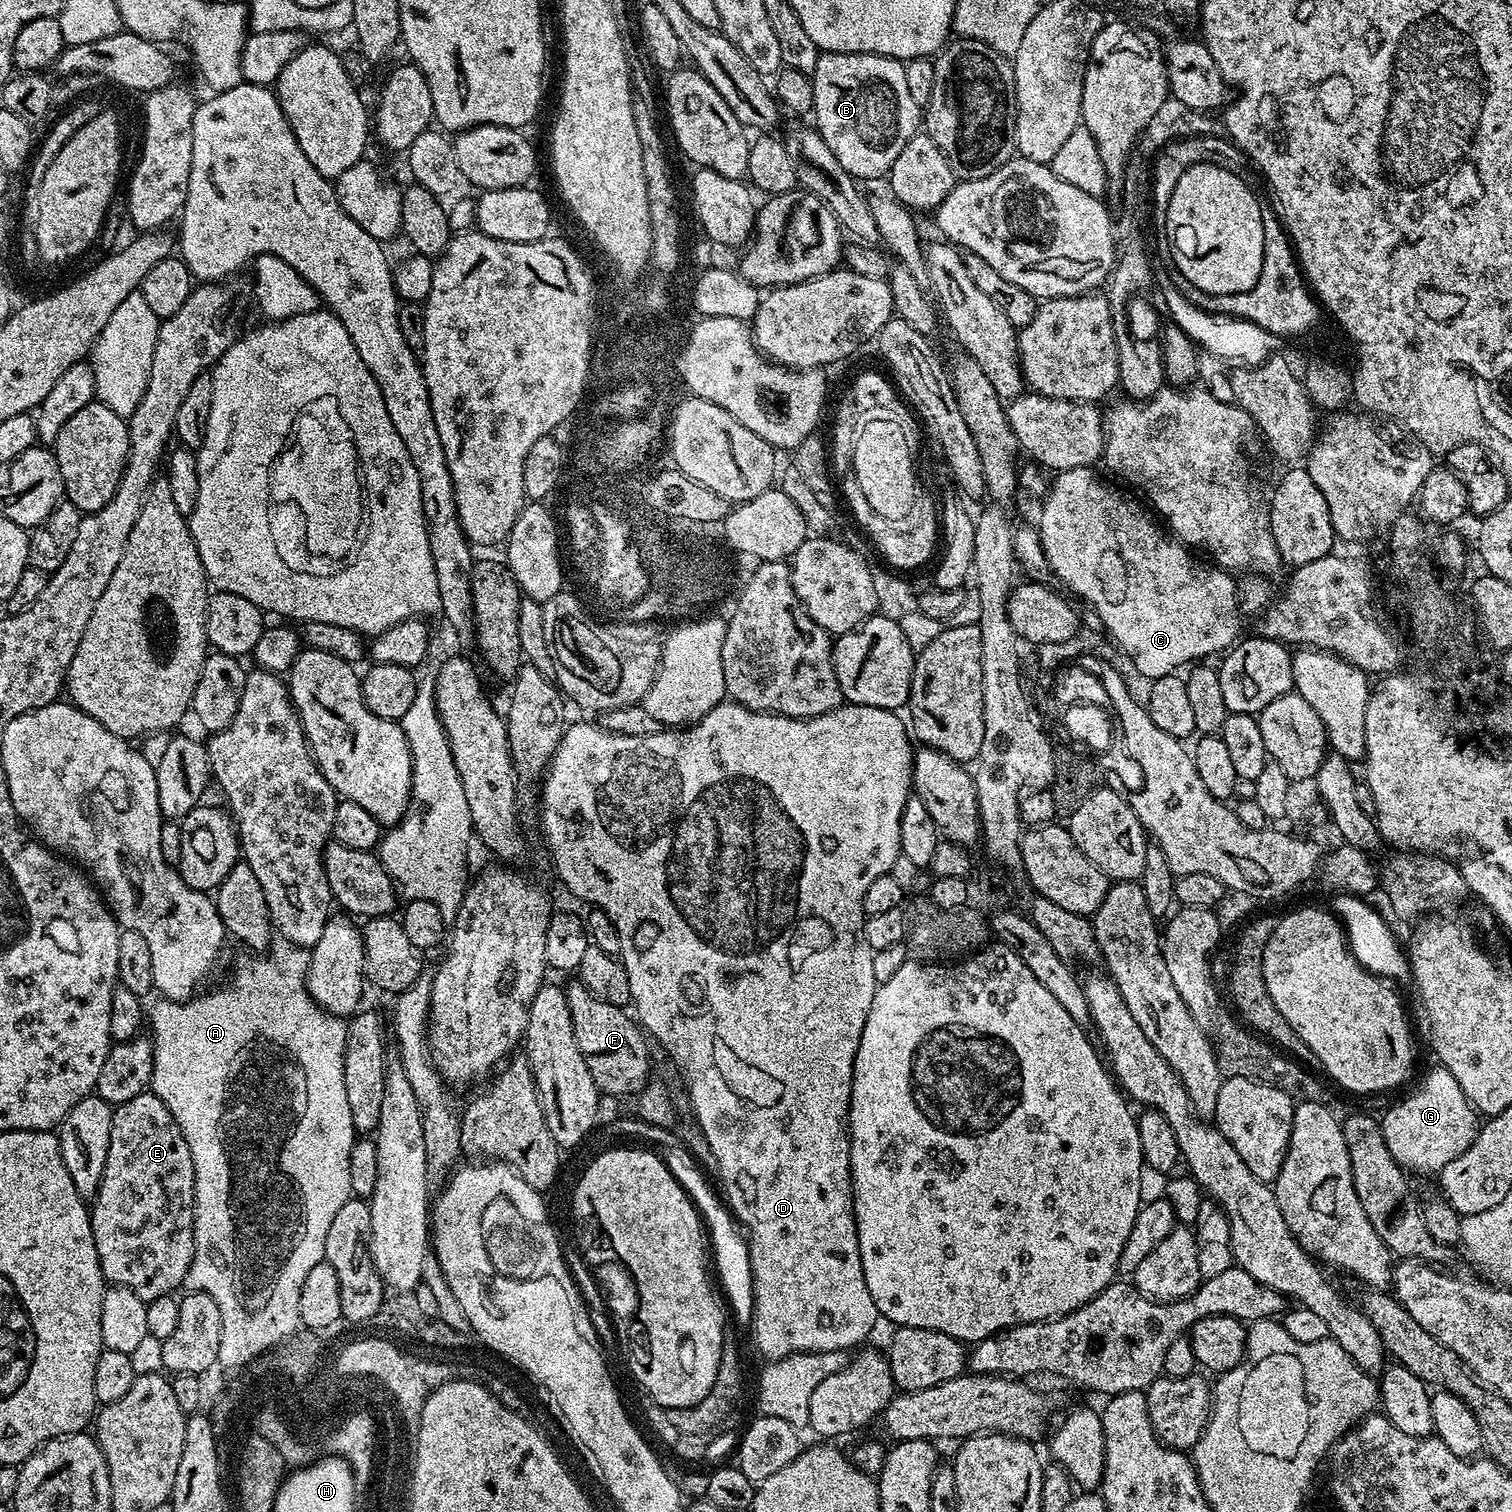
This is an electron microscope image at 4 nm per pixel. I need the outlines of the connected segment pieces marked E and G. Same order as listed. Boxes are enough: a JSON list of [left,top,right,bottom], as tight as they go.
[[90,1090,195,1302],[1379,1066,1478,1173]]

